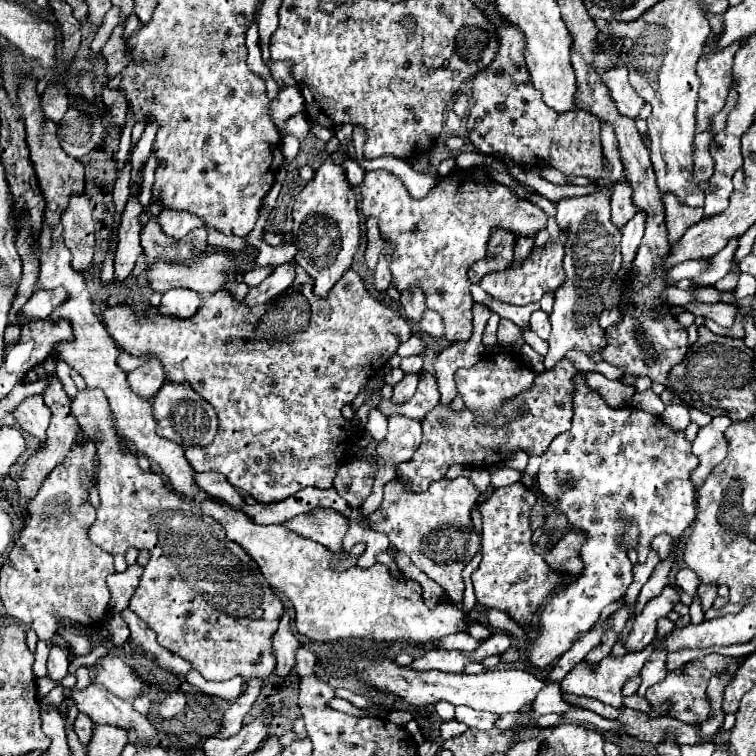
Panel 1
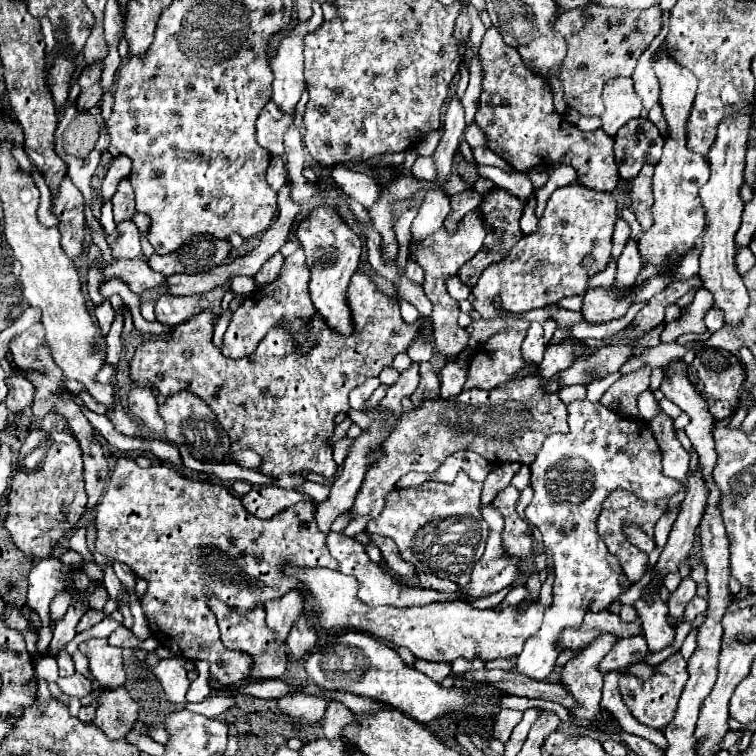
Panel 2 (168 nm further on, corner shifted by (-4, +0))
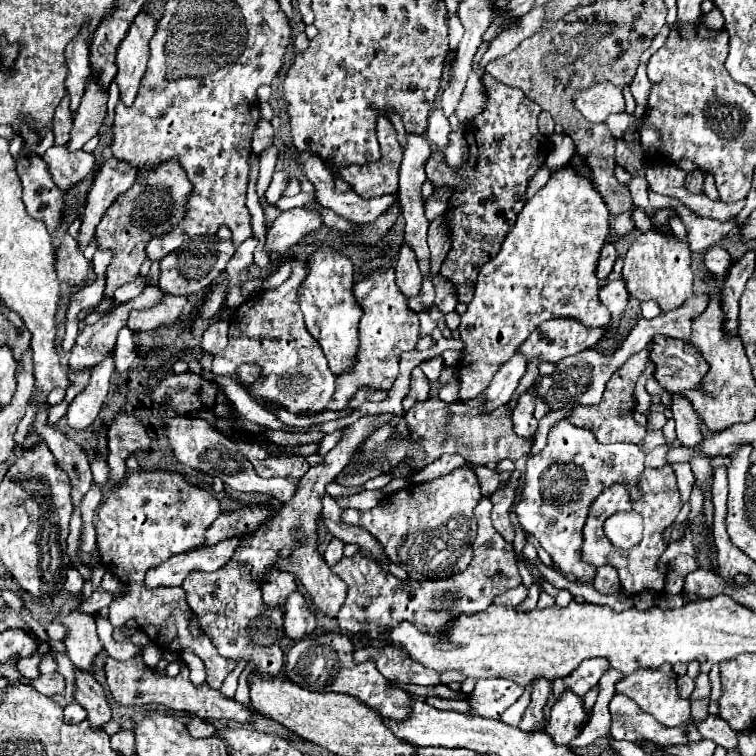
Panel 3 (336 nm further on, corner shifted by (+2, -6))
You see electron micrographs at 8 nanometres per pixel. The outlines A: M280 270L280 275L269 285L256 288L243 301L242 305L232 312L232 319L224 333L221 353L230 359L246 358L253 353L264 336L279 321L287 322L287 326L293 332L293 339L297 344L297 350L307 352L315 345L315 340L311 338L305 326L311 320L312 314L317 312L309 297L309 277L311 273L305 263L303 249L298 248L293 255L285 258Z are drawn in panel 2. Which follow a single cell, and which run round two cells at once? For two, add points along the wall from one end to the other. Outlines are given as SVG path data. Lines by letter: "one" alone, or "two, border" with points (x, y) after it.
A: one

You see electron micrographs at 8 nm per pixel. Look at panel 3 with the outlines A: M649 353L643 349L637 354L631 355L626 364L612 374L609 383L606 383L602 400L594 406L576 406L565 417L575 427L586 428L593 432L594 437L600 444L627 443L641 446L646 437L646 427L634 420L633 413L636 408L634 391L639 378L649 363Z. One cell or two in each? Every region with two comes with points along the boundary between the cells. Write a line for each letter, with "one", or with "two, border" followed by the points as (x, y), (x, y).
A: one

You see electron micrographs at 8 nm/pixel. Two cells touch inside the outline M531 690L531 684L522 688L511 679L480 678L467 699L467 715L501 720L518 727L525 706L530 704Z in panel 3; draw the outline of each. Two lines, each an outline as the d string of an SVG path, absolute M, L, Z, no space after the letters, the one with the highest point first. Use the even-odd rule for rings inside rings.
M480 678L467 699L467 715L500 720L504 710L514 704L522 693L523 688L511 679Z
M531 684L523 688L522 696L519 697L518 700L514 702L514 704L510 705L508 709L504 710L504 713L502 713L502 716L500 716L500 720L504 721L504 723L507 725L512 725L512 727L518 727L520 720L522 720L525 706L530 704L529 699L531 690Z

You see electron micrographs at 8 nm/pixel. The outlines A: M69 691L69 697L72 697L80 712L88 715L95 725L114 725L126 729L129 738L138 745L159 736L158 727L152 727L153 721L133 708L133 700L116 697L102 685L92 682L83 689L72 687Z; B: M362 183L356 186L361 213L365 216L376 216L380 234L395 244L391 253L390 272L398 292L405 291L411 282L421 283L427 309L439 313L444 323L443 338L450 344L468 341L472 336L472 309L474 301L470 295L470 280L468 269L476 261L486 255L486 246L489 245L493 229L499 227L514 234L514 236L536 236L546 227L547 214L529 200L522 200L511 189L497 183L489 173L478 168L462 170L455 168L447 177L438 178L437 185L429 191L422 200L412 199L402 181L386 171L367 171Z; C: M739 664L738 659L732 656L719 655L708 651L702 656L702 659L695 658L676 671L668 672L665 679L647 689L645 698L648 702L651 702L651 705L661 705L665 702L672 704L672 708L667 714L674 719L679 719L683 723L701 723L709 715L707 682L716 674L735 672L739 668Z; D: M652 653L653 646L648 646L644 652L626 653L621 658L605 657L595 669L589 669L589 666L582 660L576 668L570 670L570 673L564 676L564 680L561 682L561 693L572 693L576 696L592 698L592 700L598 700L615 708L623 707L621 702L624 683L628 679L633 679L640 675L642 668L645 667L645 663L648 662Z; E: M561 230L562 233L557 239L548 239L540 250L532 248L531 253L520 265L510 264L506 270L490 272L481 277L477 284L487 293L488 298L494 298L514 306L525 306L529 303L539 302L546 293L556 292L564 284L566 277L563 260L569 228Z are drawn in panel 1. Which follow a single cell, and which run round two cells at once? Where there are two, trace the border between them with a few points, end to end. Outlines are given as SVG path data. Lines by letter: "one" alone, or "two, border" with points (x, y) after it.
A: one
B: one
C: one
D: one
E: one

